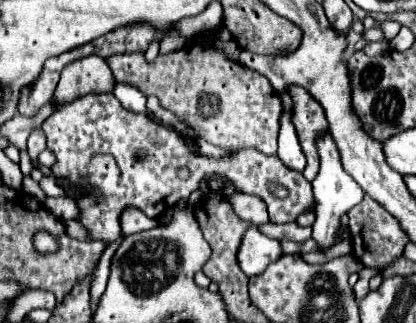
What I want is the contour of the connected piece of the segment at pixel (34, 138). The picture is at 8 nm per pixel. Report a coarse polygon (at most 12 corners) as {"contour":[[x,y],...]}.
{"contour":[[33,130],[27,140],[35,166],[51,176],[49,168],[37,164],[37,154],[45,150],[45,134]]}

